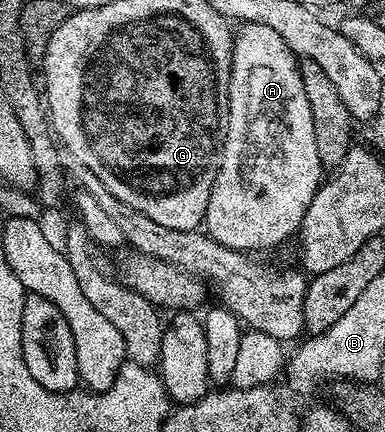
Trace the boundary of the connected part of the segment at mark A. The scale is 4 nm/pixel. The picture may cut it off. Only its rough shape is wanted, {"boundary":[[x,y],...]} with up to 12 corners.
{"boundary":[[265,24],[231,43],[205,230],[300,233],[325,171],[297,56]]}

